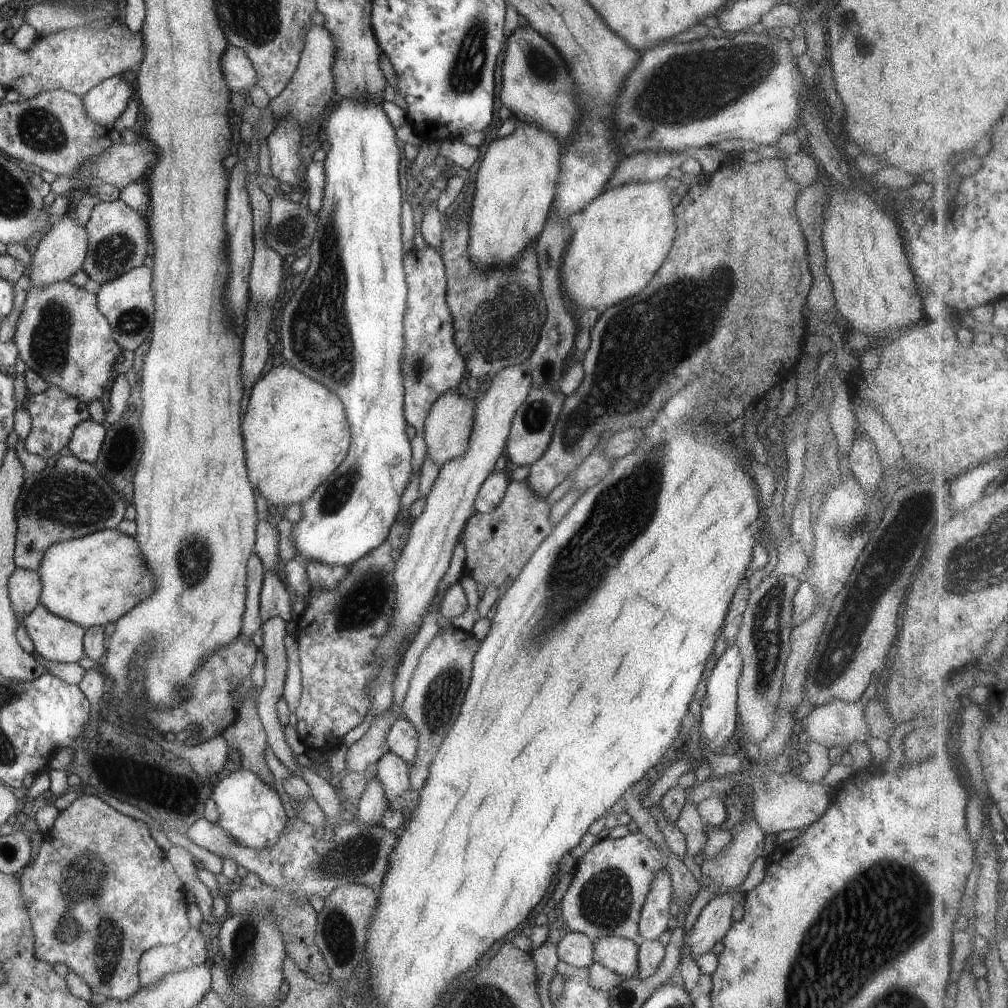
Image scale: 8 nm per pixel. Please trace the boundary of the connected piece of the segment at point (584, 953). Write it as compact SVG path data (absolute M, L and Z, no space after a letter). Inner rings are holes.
M566 933L556 944L559 960L572 967L588 967L592 963L592 942L583 934Z

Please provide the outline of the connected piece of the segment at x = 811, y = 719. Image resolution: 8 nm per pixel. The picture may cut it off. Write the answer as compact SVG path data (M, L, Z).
M869 690L865 692L865 696L861 695L854 703L831 701L824 705L816 705L809 712L807 718L802 720L799 731L805 733L809 740L825 744L827 749L832 747L830 744L840 743L843 751L847 752L849 743L863 742L869 735L865 721L863 721L862 712L867 696L869 696Z

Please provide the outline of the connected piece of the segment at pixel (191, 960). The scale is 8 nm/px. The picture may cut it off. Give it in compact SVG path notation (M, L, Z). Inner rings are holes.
M192 927L172 945L155 945L139 957L140 987L148 987L167 973L203 964L206 949L201 933Z

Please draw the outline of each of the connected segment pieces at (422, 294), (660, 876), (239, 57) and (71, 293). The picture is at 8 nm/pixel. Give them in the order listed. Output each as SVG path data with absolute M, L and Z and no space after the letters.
M425 247L423 250L416 250L414 248L411 248L410 251L407 251L404 253L402 258L402 267L404 270L404 279L406 282L406 305L404 306L404 320L403 320L403 326L404 326L404 348L402 350L402 359L400 360L401 363L401 378L402 378L402 385L403 385L403 414L405 417L405 420L408 424L413 426L415 429L415 435L413 438L409 440L409 447L411 448L411 460L409 460L409 463L411 463L411 477L409 477L409 480L407 482L409 483L412 479L412 476L419 471L420 466L423 462L424 455L426 454L426 444L424 441L424 420L426 417L426 414L429 412L430 406L435 402L435 399L443 393L446 393L446 390L453 389L456 393L459 393L458 383L460 382L460 378L465 378L465 363L464 360L461 358L461 355L458 353L457 347L455 346L454 341L452 340L452 316L449 312L447 303L445 302L445 295L446 295L446 272L445 267L441 258L441 255L439 252L437 252L434 248L431 247Z
M657 871L652 878L649 892L645 895L640 915L638 916L638 931L632 938L636 946L643 941L655 941L659 934L666 929L667 919L671 912L669 903L672 888L669 874L666 871Z
M229 45L220 58L220 69L231 94L247 92L256 84L256 74L246 52Z
M66 280L49 283L48 285L42 287L30 287L16 320L17 322L14 326L12 341L15 343L19 358L21 358L21 360L23 360L26 364L25 368L31 369L45 382L48 382L49 385L57 385L63 392L66 392L73 398L78 398L79 401L84 402L85 404L87 404L90 400L98 399L101 396L103 390L105 390L105 388L107 388L107 384L109 384L111 367L113 366L113 363L115 363L115 358L117 358L121 348L120 346L117 346L117 343L113 340L111 327L106 321L106 318L96 307L96 294L89 293L84 287L75 286Z

